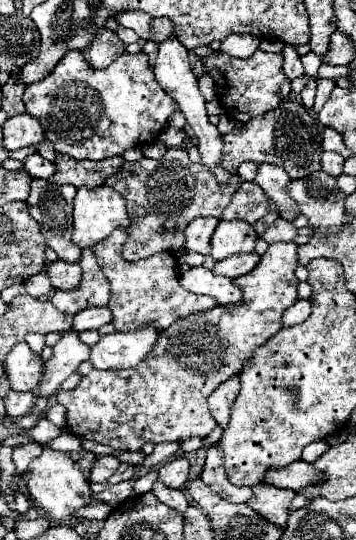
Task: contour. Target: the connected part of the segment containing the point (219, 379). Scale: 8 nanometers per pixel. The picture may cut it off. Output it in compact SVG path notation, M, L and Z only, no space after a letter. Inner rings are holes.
M273 243L273 245L269 245L267 253L261 257L259 265L249 275L243 275L243 277L233 279L233 283L243 291L243 301L239 303L239 307L233 307L233 309L207 309L207 311L199 311L195 315L187 315L183 319L177 319L171 327L167 327L165 331L159 333L159 339L157 339L155 347L151 349L151 353L139 365L135 365L131 369L123 369L123 371L99 371L99 369L93 369L89 375L81 377L81 381L79 381L79 385L75 389L71 389L71 391L59 391L55 399L59 399L59 403L67 409L67 425L69 425L69 431L75 433L81 439L97 441L97 443L103 443L103 445L109 445L109 447L115 447L115 449L121 449L121 451L141 451L145 443L153 443L153 445L165 443L165 441L177 441L179 443L179 441L189 439L189 437L209 437L217 423L213 423L213 417L209 415L207 397L221 383L225 383L235 373L239 373L241 367L243 367L243 363L253 355L253 351L257 347L261 347L265 341L269 341L283 327L283 323L281 323L283 311L289 309L297 301L297 285L299 285L299 279L295 277L295 267L297 267L297 245L295 243Z

